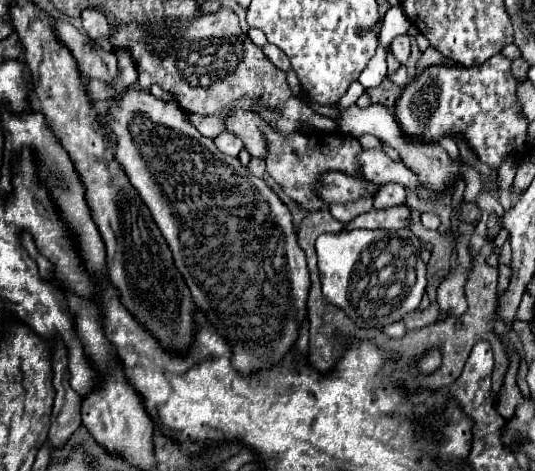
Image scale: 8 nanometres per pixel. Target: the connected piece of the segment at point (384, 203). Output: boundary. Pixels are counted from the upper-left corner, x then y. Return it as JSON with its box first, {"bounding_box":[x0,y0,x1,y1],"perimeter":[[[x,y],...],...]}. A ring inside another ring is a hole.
{"bounding_box":[375,184,405,208],"perimeter":[[[383,184],[375,194],[375,208],[391,208],[405,204],[405,188],[397,184]]]}

